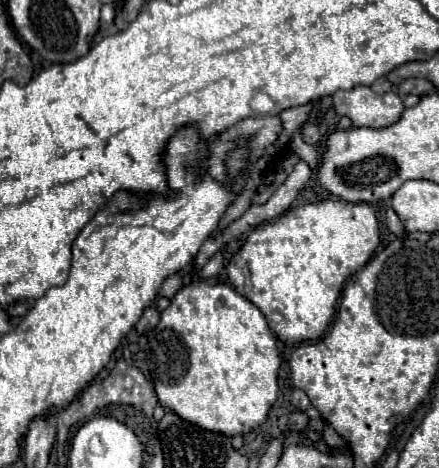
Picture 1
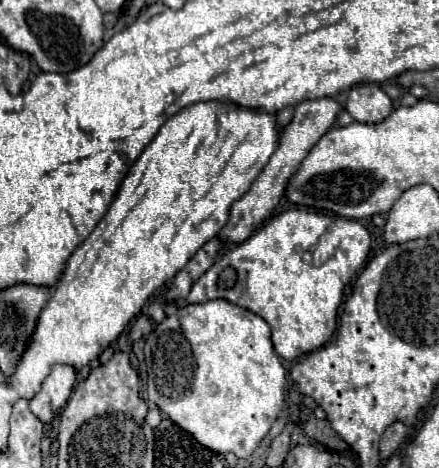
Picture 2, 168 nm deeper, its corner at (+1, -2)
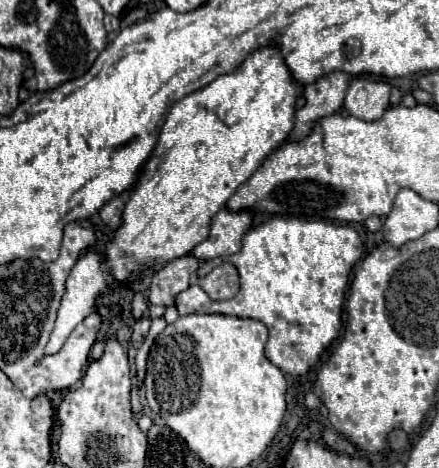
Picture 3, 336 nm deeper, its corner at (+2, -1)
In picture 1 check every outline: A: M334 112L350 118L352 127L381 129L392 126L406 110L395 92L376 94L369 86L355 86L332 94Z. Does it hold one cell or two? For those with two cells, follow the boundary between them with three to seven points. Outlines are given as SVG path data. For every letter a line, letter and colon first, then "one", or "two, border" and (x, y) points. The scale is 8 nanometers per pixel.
A: one

